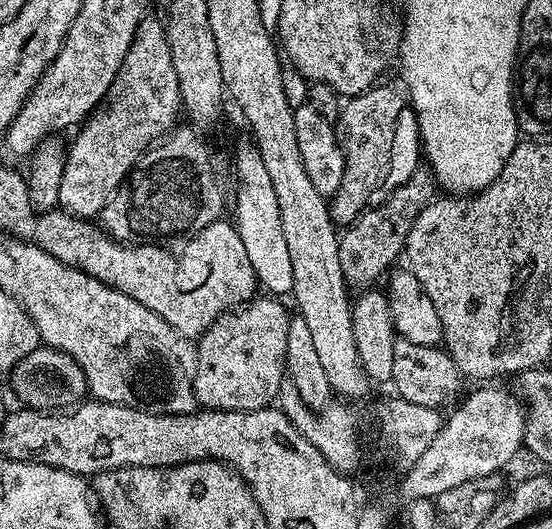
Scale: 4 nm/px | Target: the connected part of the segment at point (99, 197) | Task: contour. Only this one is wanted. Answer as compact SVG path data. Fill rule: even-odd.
M146 18L137 27L137 37L127 50L125 64L121 68L115 90L110 91L107 103L98 107L80 125L81 133L74 138L73 145L68 145L62 185L59 186L58 205L64 211L82 218L92 217L92 212L93 215L100 214L112 196L120 191L128 180L142 152L174 129L179 120L177 112L179 116L182 108L179 78L175 74L171 46L165 37L164 23L160 19Z

